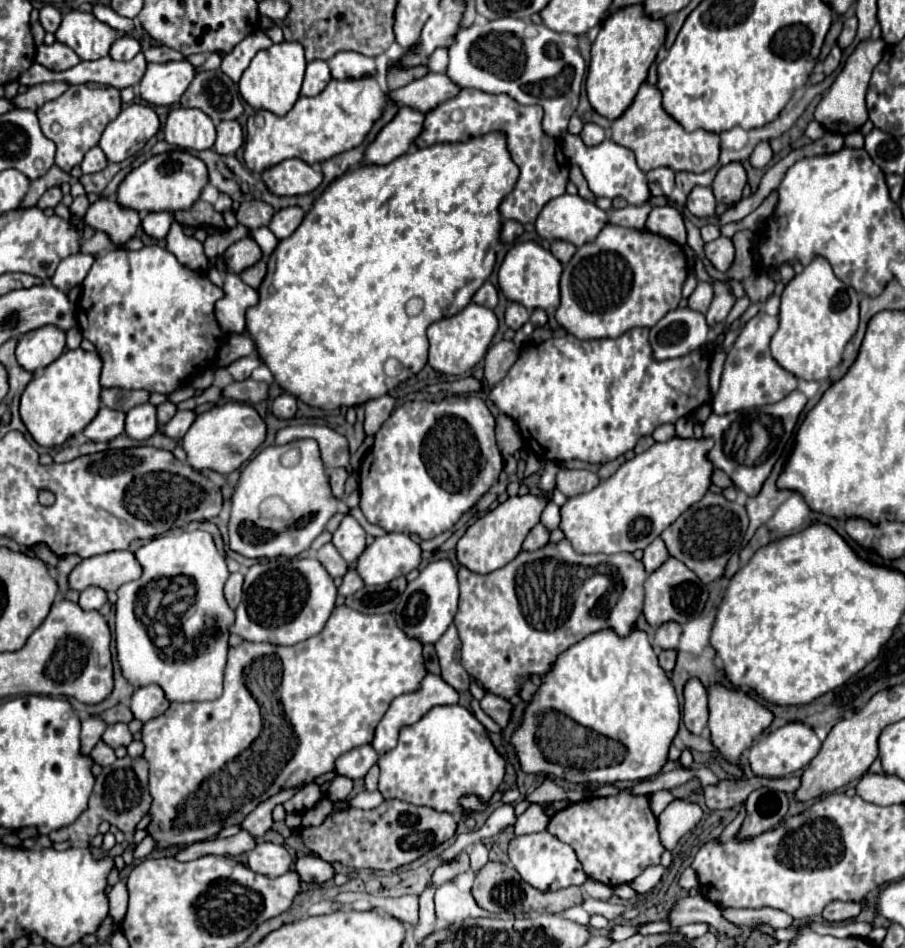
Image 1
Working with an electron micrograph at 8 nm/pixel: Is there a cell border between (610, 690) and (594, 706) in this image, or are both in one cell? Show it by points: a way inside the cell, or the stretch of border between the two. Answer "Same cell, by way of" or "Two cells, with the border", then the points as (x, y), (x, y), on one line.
Same cell, by way of (600, 700)

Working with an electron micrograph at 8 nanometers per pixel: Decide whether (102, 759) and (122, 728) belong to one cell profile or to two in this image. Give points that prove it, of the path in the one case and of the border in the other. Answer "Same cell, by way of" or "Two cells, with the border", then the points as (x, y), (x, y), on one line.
Two cells, with the border (101, 740), (104, 741), (106, 745), (113, 747), (115, 750)

